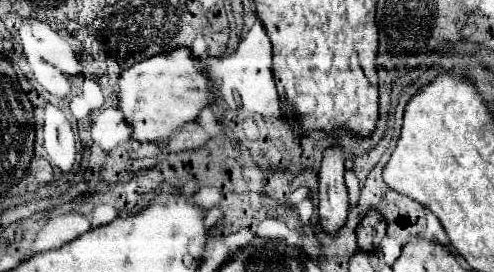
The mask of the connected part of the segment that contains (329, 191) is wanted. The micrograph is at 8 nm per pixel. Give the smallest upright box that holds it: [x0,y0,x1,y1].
[318,148,348,236]

